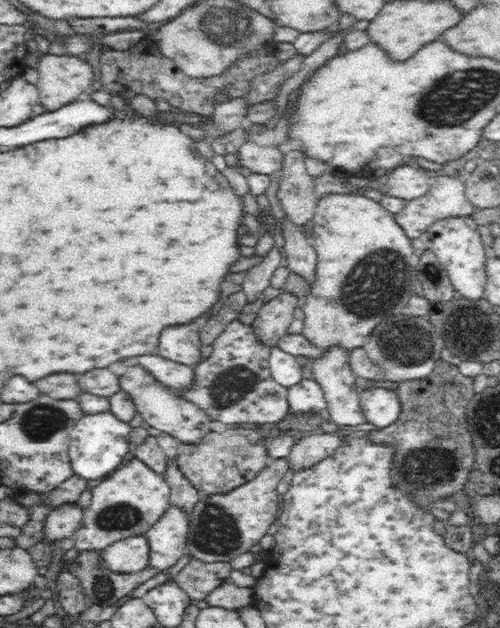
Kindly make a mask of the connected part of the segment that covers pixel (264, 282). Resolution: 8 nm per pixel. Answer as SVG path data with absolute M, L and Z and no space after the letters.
M274 246L264 254L264 259L260 263L248 269L242 283L242 291L246 294L248 302L262 298L262 292L271 286L270 278L280 267L280 263L282 263L282 251Z

